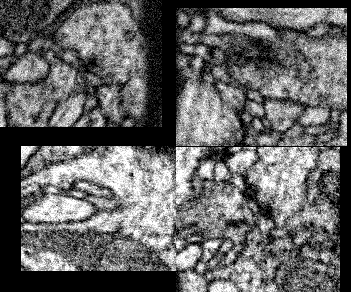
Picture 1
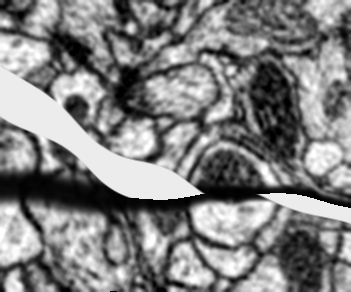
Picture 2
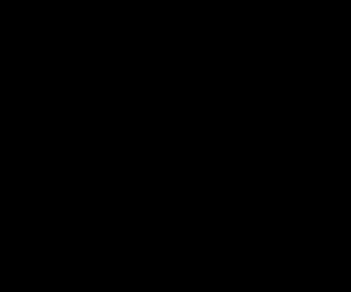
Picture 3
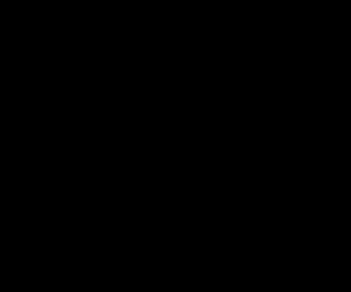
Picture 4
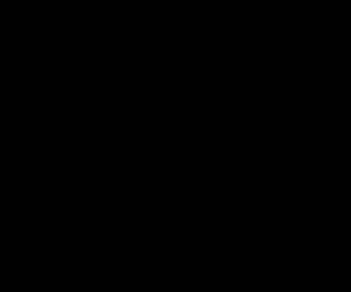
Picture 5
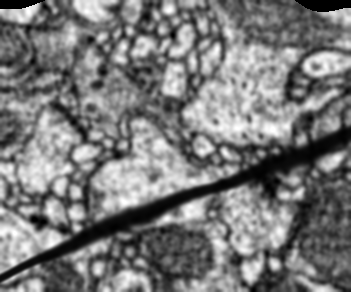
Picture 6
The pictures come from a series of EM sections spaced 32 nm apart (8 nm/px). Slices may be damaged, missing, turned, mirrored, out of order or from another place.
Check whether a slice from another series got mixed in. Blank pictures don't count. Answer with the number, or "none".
2

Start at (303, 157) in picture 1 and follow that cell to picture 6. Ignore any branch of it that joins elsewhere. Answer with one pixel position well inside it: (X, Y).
(46, 157)

